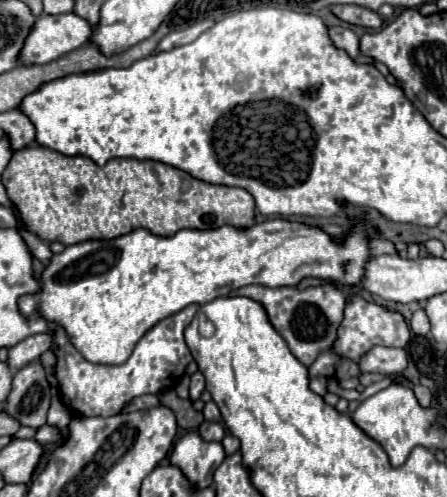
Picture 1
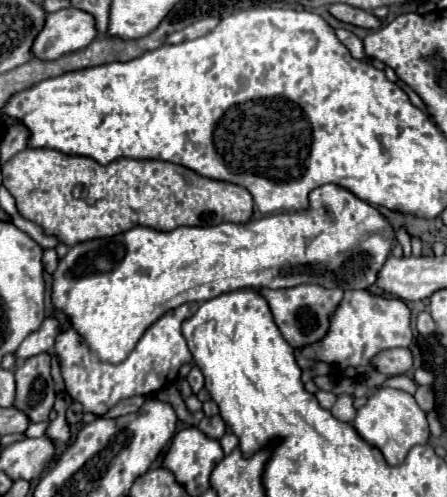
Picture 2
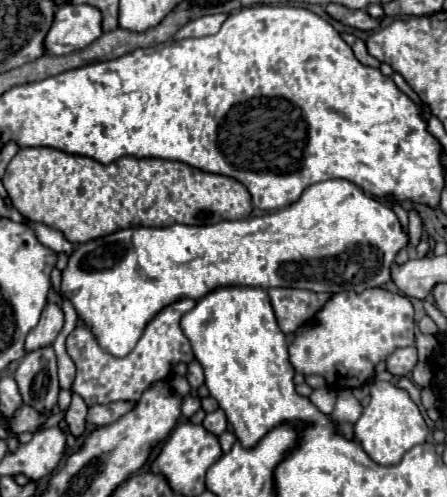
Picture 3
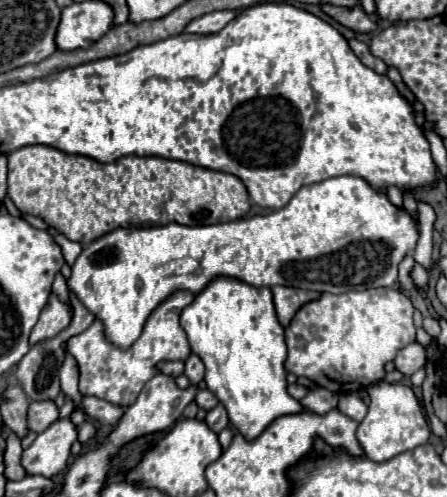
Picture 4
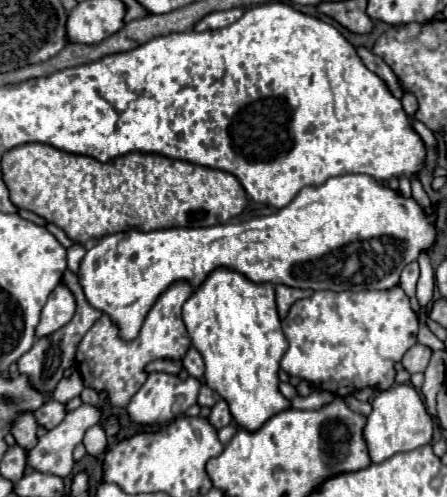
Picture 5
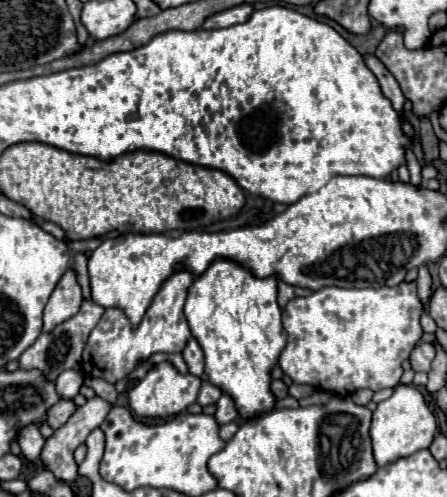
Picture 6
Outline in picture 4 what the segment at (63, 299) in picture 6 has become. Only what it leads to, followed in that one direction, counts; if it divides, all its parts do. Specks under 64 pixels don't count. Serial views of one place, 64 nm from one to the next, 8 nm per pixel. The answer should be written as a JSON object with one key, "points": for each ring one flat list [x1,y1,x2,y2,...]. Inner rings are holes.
{"points":[[56,294,50,296,48,304,44,306,42,314,40,314,40,320,38,324,32,328,32,334,30,334,30,344,38,344,42,340,50,340,54,338,58,332,62,332,68,324,70,324,70,308,66,304,62,304]]}

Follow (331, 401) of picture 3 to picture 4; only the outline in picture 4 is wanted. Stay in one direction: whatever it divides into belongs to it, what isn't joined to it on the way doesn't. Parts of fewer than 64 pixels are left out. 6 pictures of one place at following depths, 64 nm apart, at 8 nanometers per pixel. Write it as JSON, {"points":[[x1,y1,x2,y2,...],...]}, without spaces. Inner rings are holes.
{"points":[[312,388,304,400,300,400,308,410,316,414,328,414,338,406,338,396,326,388]]}

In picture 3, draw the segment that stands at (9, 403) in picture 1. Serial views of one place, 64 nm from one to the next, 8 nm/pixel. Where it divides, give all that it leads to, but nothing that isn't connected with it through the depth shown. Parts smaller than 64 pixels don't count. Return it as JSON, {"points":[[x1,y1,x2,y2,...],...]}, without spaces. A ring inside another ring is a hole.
{"points":[[52,346,26,354,14,372,14,378,18,382,24,406,32,406,40,414,48,414,56,406,60,386]]}

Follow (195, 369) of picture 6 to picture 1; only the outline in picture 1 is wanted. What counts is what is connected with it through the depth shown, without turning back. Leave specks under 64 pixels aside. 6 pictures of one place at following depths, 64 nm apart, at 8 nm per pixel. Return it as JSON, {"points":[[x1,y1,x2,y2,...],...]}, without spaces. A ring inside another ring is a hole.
{"points":[[196,372,196,374,192,374,192,382,190,382,190,400,194,402,194,400,198,400,200,398,200,394,204,392,204,376,200,374,200,372]]}

